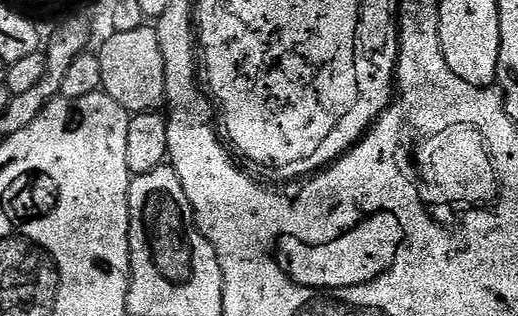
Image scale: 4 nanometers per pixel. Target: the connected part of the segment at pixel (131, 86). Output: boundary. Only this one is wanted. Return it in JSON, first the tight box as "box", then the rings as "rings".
{"box":[97,26,165,114],"rings":[[[144,26],[137,30],[128,30],[126,34],[111,32],[104,42],[103,49],[97,52],[102,64],[102,91],[107,93],[113,102],[117,102],[132,114],[154,112],[164,103],[165,58],[161,54],[159,33],[154,27]]]}

